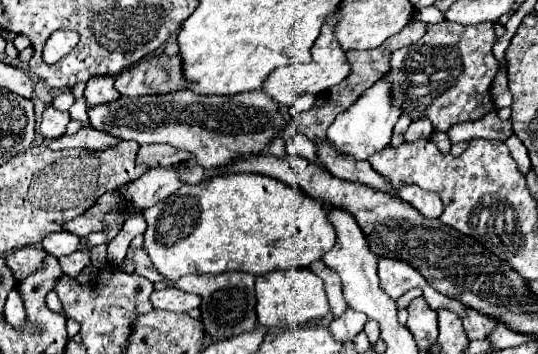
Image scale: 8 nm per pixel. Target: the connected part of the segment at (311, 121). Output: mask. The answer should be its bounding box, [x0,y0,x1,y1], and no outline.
[281,20,425,144]

